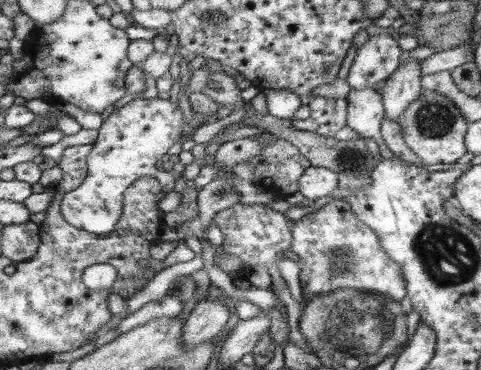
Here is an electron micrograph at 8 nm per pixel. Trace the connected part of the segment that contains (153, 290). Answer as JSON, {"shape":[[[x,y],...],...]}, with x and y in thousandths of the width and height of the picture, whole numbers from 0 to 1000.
{"shape":[[[407,689],[401,700],[387,708],[364,711],[339,732],[326,738],[295,784],[285,786],[274,803],[266,805],[270,849],[291,835],[304,819],[335,811],[353,778],[360,759],[380,743],[397,743],[403,732],[420,727],[424,703],[418,689]]]}

